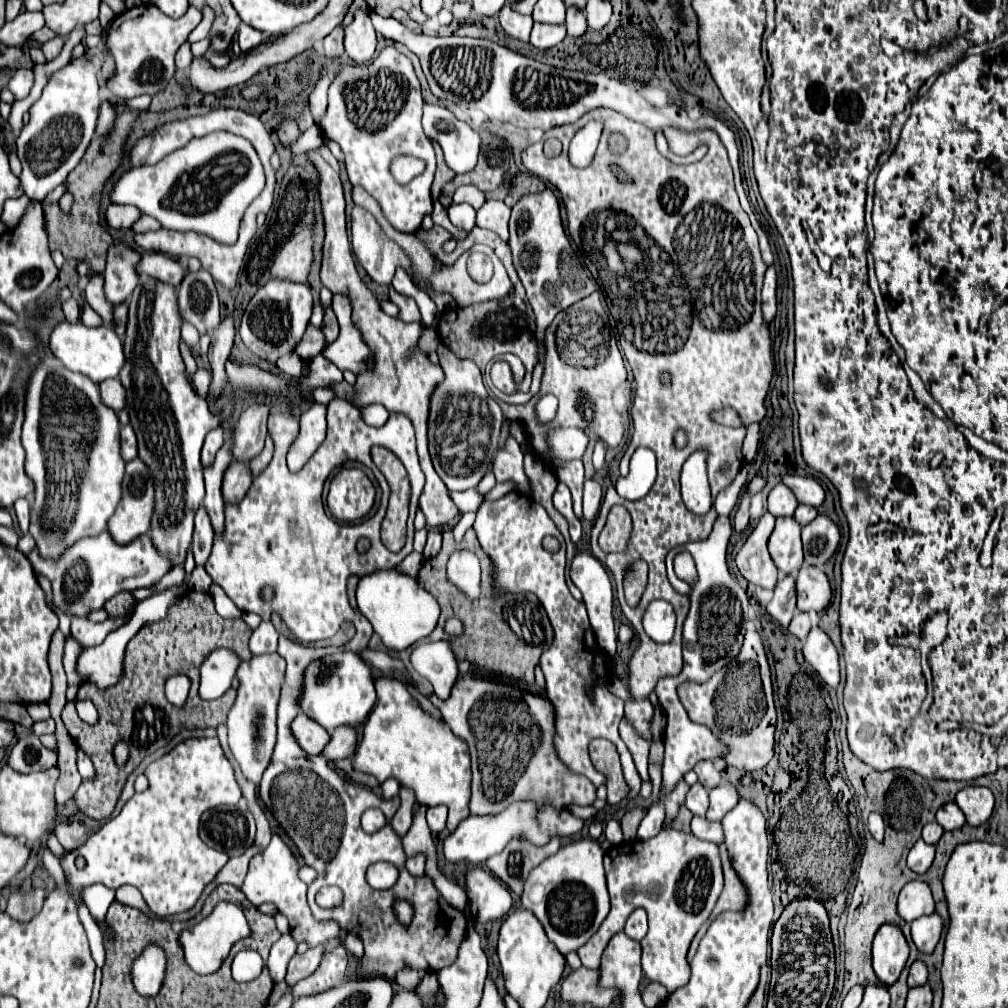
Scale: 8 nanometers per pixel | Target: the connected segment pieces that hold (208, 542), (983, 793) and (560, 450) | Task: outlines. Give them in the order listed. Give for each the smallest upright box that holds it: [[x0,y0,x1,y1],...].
[[191,507,215,565],[955,787,993,827],[547,427,589,467]]

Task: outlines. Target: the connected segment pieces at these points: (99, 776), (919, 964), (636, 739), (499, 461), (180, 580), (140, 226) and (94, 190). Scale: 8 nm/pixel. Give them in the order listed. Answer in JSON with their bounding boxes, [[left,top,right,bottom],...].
[[63,593,251,819],[907,961,927,987],[619,717,651,781],[493,437,531,495],[149,565,186,591],[131,215,161,233],[43,111,137,273]]

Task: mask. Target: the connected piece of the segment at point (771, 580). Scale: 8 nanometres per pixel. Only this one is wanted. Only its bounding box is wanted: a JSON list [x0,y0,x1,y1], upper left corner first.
[735,513,777,589]

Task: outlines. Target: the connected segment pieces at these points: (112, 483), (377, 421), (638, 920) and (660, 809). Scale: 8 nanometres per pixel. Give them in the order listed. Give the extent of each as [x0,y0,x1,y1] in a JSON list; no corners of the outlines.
[[21,365,125,561],[361,404,389,427],[625,907,647,941],[637,801,665,841]]

